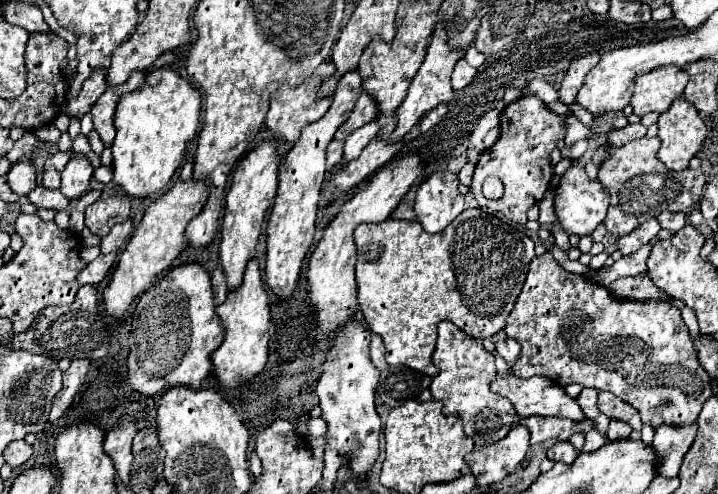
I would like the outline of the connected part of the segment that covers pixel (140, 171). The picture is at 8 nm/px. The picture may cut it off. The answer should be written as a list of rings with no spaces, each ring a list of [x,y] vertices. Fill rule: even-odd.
[[[170,67],[148,71],[144,83],[136,91],[124,93],[116,107],[116,139],[112,145],[114,183],[138,199],[164,191],[196,137],[200,109],[200,91],[176,71]]]

